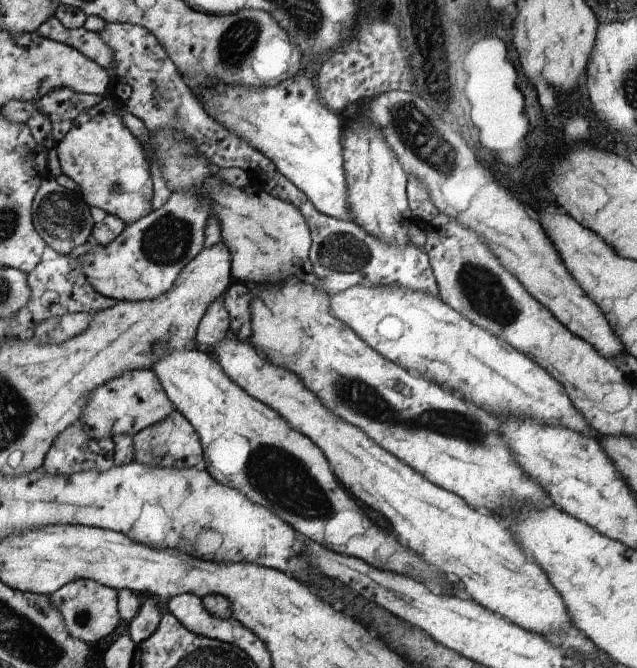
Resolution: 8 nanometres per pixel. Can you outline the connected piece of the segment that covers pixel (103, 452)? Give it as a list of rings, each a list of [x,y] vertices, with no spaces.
[[[76,422],[59,434],[42,467],[56,477],[91,470],[106,472],[113,467],[113,455],[113,439],[89,439]]]

